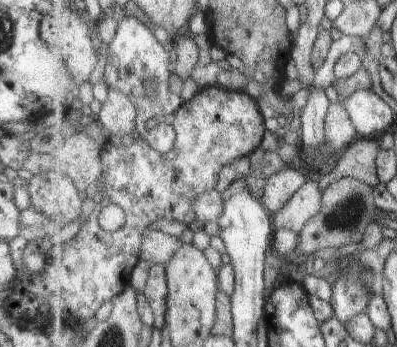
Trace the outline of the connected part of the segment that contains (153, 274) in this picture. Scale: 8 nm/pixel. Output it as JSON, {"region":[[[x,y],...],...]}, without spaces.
{"region":[[[155,264],[150,266],[148,285],[145,293],[151,298],[156,311],[156,328],[165,329],[168,324],[170,281],[168,265]]]}

